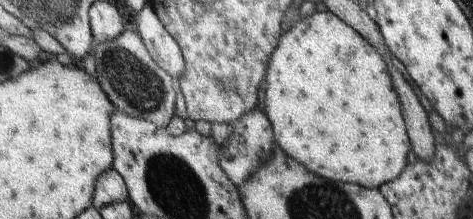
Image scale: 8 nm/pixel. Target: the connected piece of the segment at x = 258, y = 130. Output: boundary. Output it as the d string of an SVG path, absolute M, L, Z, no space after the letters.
M260 107L239 118L233 124L233 128L232 134L220 147L220 165L229 179L241 189L241 185L249 183L249 179L253 179L253 175L261 171L261 167L265 167L274 156L274 149L277 146L276 136L268 116Z

